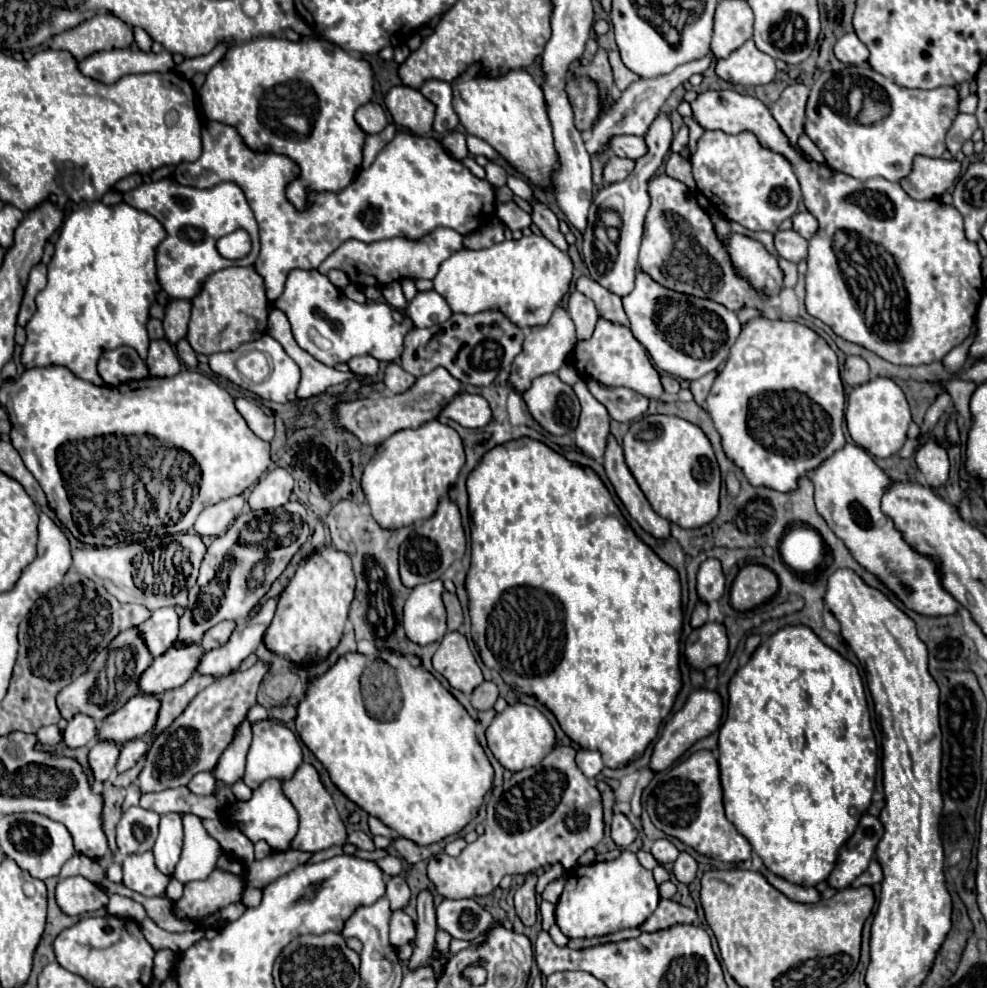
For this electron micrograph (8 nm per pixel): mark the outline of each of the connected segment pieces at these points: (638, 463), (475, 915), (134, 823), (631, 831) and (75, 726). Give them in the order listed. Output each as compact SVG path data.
M644 416L624 434L626 464L654 512L682 528L700 528L718 516L720 470L706 434L678 416Z
M444 900L436 908L436 916L438 916L438 928L448 932L452 938L458 938L451 941L450 956L470 944L484 940L488 932L486 928L492 922L492 916L476 900Z
M140 806L128 808L116 826L120 854L126 856L152 850L158 836L158 820L160 816L152 810L144 810Z
M616 812L614 814L614 820L612 820L612 840L614 840L614 844L618 846L618 848L626 848L626 846L630 846L634 840L636 840L636 836L638 836L638 832L636 832L636 828L630 824L630 820L624 816L624 814L620 814L620 812Z
M76 714L76 718L68 720L68 726L62 734L66 746L78 748L86 746L90 740L96 738L96 722L94 718L88 718L88 714Z

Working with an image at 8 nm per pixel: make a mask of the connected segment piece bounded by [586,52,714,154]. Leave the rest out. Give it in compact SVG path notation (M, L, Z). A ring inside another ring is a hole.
M708 52L704 58L698 58L696 62L686 62L684 66L676 66L676 70L672 70L670 74L664 76L656 76L656 78L640 78L636 82L632 82L620 96L616 96L616 100L612 102L610 110L604 114L604 118L598 120L598 124L592 130L592 136L586 138L586 150L590 154L604 150L608 140L616 134L634 134L634 136L642 136L648 126L652 124L652 120L656 118L656 114L660 112L662 104L668 100L668 96L672 94L672 90L676 90L680 84L684 84L692 74L696 72L706 72L710 68L714 60L714 54Z

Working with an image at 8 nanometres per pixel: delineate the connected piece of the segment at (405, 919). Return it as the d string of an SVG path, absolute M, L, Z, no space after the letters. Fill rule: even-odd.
M394 912L392 920L390 920L390 942L392 946L402 946L402 944L410 944L416 936L416 926L412 922L412 918L404 912Z

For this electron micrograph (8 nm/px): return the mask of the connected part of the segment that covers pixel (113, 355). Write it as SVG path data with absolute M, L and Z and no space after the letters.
M120 346L116 350L108 350L98 360L98 374L104 384L118 386L130 380L140 380L148 376L146 364L140 360L138 352L130 346Z

